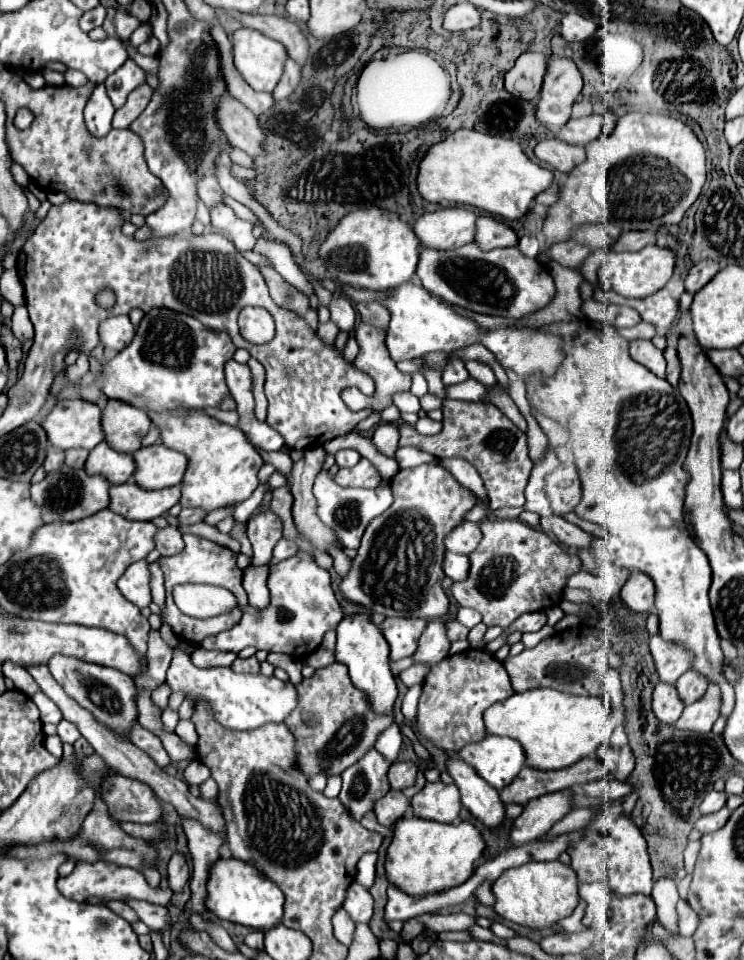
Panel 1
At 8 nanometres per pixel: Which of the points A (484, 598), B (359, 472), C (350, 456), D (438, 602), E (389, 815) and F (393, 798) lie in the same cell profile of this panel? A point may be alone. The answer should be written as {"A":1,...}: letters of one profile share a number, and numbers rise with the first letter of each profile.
{"A":1,"B":2,"C":3,"D":4,"E":5,"F":5}

